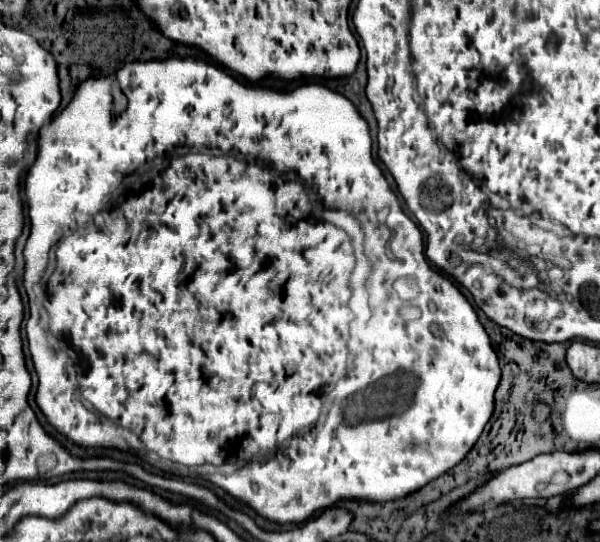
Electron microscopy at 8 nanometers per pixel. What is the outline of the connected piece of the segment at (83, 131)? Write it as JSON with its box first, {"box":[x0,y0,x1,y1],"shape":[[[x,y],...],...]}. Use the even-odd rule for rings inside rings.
{"box":[24,58,500,524],"shape":[[[170,58],[170,60],[150,60],[150,62],[136,62],[136,64],[126,64],[126,66],[124,66],[124,68],[122,68],[122,70],[120,70],[120,72],[116,72],[116,74],[114,74],[114,76],[110,76],[110,78],[98,78],[98,80],[88,80],[88,82],[84,82],[84,84],[80,84],[80,86],[78,86],[78,90],[76,90],[76,94],[74,94],[74,98],[72,98],[72,102],[70,102],[70,104],[68,104],[68,106],[66,106],[66,108],[64,108],[64,110],[62,110],[62,112],[60,112],[60,114],[58,114],[58,116],[56,116],[56,118],[54,118],[54,120],[52,120],[52,122],[50,122],[50,124],[48,124],[48,126],[44,126],[44,128],[42,128],[42,130],[40,130],[40,136],[38,136],[38,144],[40,144],[40,150],[38,150],[38,158],[36,158],[36,162],[34,162],[34,164],[32,164],[32,168],[30,168],[30,170],[28,170],[28,176],[26,176],[26,198],[28,198],[28,216],[30,216],[30,238],[28,238],[28,242],[26,242],[26,248],[24,248],[24,258],[26,258],[26,272],[24,272],[24,288],[26,288],[26,292],[28,292],[28,296],[30,296],[30,320],[28,320],[28,324],[26,324],[26,336],[28,336],[28,348],[30,348],[30,354],[32,354],[32,362],[34,362],[34,370],[36,370],[36,374],[38,374],[38,380],[40,380],[40,384],[38,384],[38,392],[36,392],[36,402],[38,402],[38,406],[40,406],[40,408],[42,408],[42,412],[44,412],[44,414],[46,414],[46,418],[48,418],[48,422],[50,422],[50,424],[52,424],[52,426],[54,426],[54,428],[58,428],[58,430],[60,430],[60,432],[62,432],[62,434],[66,434],[66,436],[68,436],[68,438],[70,438],[70,440],[74,440],[74,442],[76,442],[76,444],[82,444],[82,446],[83,446],[83,447],[93,447],[93,448],[98,448],[98,447],[100,447],[100,448],[101,448],[101,447],[103,447],[103,445],[102,445],[102,444],[103,444],[103,441],[102,441],[102,438],[104,438],[104,436],[108,436],[108,434],[110,434],[110,426],[108,426],[108,424],[102,424],[102,422],[100,422],[100,418],[96,418],[96,417],[104,417],[104,416],[108,416],[108,418],[110,418],[110,420],[114,420],[114,422],[118,422],[118,424],[120,424],[120,426],[124,426],[124,428],[128,428],[128,430],[132,430],[132,432],[134,432],[134,434],[136,434],[136,436],[140,436],[140,440],[142,440],[142,442],[144,442],[144,444],[146,444],[146,448],[148,448],[148,450],[152,450],[152,452],[156,452],[156,454],[158,454],[158,456],[160,456],[160,458],[164,458],[164,460],[170,460],[170,462],[178,462],[178,464],[184,464],[184,466],[200,466],[200,464],[204,464],[204,462],[210,462],[210,464],[214,464],[214,466],[220,466],[220,464],[222,464],[222,462],[230,462],[230,460],[234,460],[234,458],[246,458],[246,460],[250,460],[250,458],[254,458],[254,456],[264,456],[264,454],[268,454],[268,452],[272,452],[272,450],[278,450],[278,446],[284,446],[284,444],[286,444],[286,446],[288,446],[288,448],[290,448],[290,446],[292,446],[292,440],[294,440],[294,438],[296,438],[296,450],[279,450],[279,451],[278,451],[278,452],[277,452],[277,453],[276,453],[276,456],[270,456],[270,458],[266,458],[266,460],[250,460],[250,462],[246,462],[246,464],[244,464],[244,466],[242,466],[242,468],[236,468],[236,470],[234,470],[234,472],[232,472],[232,474],[218,474],[218,476],[220,476],[220,480],[218,480],[218,478],[216,478],[216,482],[214,482],[214,484],[216,484],[216,486],[220,486],[220,488],[224,488],[224,490],[226,490],[226,492],[230,492],[230,494],[232,494],[232,496],[234,496],[234,498],[238,498],[238,500],[242,500],[242,502],[246,502],[246,504],[248,504],[248,506],[252,506],[252,508],[254,508],[254,510],[256,510],[256,512],[258,512],[258,514],[260,514],[260,516],[264,516],[264,518],[268,518],[268,520],[270,520],[270,522],[278,522],[278,524],[292,524],[292,522],[304,522],[304,520],[306,520],[306,518],[310,518],[310,516],[312,516],[312,514],[314,514],[314,512],[316,512],[316,510],[324,510],[324,508],[328,508],[328,506],[332,506],[332,504],[336,504],[336,502],[338,502],[338,500],[354,500],[354,498],[364,498],[364,500],[370,500],[370,502],[386,502],[386,500],[394,500],[394,498],[404,498],[404,496],[408,496],[408,494],[410,494],[410,492],[414,492],[414,490],[418,490],[418,488],[422,488],[422,486],[424,486],[424,484],[426,484],[426,482],[430,482],[430,480],[434,480],[434,478],[436,478],[436,476],[440,476],[440,474],[444,474],[444,472],[446,472],[446,470],[450,470],[450,468],[452,468],[452,466],[454,466],[454,464],[456,464],[456,462],[460,462],[460,460],[462,460],[462,458],[464,458],[464,456],[466,456],[466,454],[468,454],[468,450],[470,450],[470,448],[472,448],[472,446],[474,446],[474,442],[476,442],[476,440],[478,440],[478,436],[480,436],[480,434],[482,434],[482,430],[484,430],[484,426],[486,426],[486,422],[488,422],[488,418],[490,418],[490,416],[492,416],[492,410],[494,410],[494,390],[496,390],[496,386],[498,386],[498,382],[500,382],[500,366],[498,366],[498,358],[496,358],[496,354],[494,354],[494,350],[492,350],[492,346],[490,346],[490,340],[488,340],[488,334],[486,334],[486,332],[484,332],[484,328],[482,328],[482,324],[480,324],[480,322],[478,322],[478,316],[476,316],[476,312],[472,312],[472,306],[470,306],[470,302],[468,302],[468,300],[466,300],[466,298],[464,298],[464,294],[462,294],[462,292],[460,292],[460,290],[458,290],[458,288],[456,288],[456,286],[454,286],[454,284],[452,284],[452,282],[450,282],[450,280],[448,280],[448,278],[446,278],[446,277],[444,277],[444,276],[443,276],[443,275],[441,275],[441,274],[440,274],[440,273],[438,273],[438,272],[437,272],[437,271],[436,271],[436,270],[434,270],[434,269],[433,269],[433,268],[431,268],[431,266],[430,266],[430,265],[429,265],[429,263],[428,263],[428,261],[427,261],[427,259],[426,259],[426,256],[425,256],[425,249],[424,249],[424,240],[423,240],[423,234],[422,234],[422,231],[421,231],[421,229],[420,229],[420,227],[419,227],[419,226],[416,226],[416,224],[415,224],[415,222],[413,222],[413,221],[412,221],[412,220],[411,220],[411,218],[409,218],[409,216],[407,216],[407,214],[405,214],[405,213],[404,213],[404,211],[403,211],[403,210],[402,210],[402,208],[401,208],[401,205],[400,205],[400,201],[399,201],[399,196],[398,196],[398,193],[397,193],[397,192],[396,192],[396,191],[395,191],[395,190],[394,190],[394,189],[393,189],[393,188],[392,188],[392,187],[391,187],[391,186],[390,186],[390,184],[388,184],[388,182],[387,182],[387,180],[386,180],[386,178],[385,178],[385,176],[384,176],[384,174],[383,174],[383,173],[382,173],[382,171],[381,171],[381,170],[380,170],[380,168],[378,168],[378,166],[376,166],[376,162],[374,162],[374,158],[372,158],[372,138],[370,138],[370,132],[368,132],[368,124],[366,124],[366,120],[364,120],[364,118],[362,118],[362,116],[360,116],[360,114],[358,114],[358,110],[356,110],[356,108],[354,108],[354,104],[352,104],[352,102],[350,102],[350,100],[348,100],[348,98],[344,98],[344,96],[342,96],[342,94],[338,94],[338,92],[332,92],[332,90],[328,90],[328,88],[324,88],[324,86],[320,86],[320,84],[302,84],[302,86],[298,86],[298,88],[296,88],[296,90],[268,90],[268,88],[256,88],[256,86],[254,86],[254,84],[244,84],[244,82],[240,82],[240,80],[236,80],[236,78],[232,78],[232,76],[230,76],[230,74],[228,74],[228,72],[224,72],[224,70],[222,70],[222,68],[218,68],[218,66],[216,66],[216,64],[214,64],[214,62],[208,62],[208,60],[200,60],[200,58],[186,58],[186,60],[182,60],[182,58]],[[176,146],[184,146],[184,148],[188,148],[188,150],[190,150],[190,152],[200,152],[200,150],[202,150],[202,148],[212,148],[212,146],[216,146],[216,148],[218,148],[218,150],[222,150],[222,152],[232,152],[232,150],[236,150],[236,152],[242,152],[242,154],[250,154],[250,156],[254,156],[254,158],[256,158],[256,160],[262,160],[262,162],[266,162],[266,164],[270,164],[270,166],[272,166],[272,168],[274,168],[274,170],[272,170],[272,168],[268,168],[268,166],[264,166],[264,164],[250,164],[250,166],[248,166],[248,164],[244,164],[244,162],[240,162],[240,160],[236,160],[236,158],[234,158],[234,156],[220,156],[220,158],[212,158],[212,156],[202,156],[202,154],[184,154],[184,156],[174,156],[174,158],[170,158],[170,156],[172,156],[172,154],[174,154],[174,148],[176,148]],[[152,158],[168,158],[168,160],[164,160],[164,162],[162,162],[162,164],[160,164],[160,166],[158,166],[158,168],[154,168],[154,170],[152,170],[152,172],[148,172],[148,174],[146,174],[146,176],[144,176],[144,178],[142,178],[142,180],[140,180],[140,182],[138,182],[138,184],[130,184],[130,186],[120,186],[120,184],[122,184],[122,180],[124,180],[124,178],[126,178],[126,176],[128,176],[128,174],[132,174],[132,172],[134,172],[134,170],[138,170],[138,166],[144,166],[144,164],[146,164],[146,160],[152,160]],[[276,170],[280,170],[280,172],[284,172],[284,174],[290,174],[290,172],[294,172],[294,174],[296,174],[296,176],[298,176],[298,178],[300,178],[300,180],[302,180],[302,184],[306,184],[306,186],[308,186],[308,188],[310,188],[310,186],[312,186],[312,184],[314,184],[314,190],[316,190],[316,194],[320,194],[320,200],[322,200],[322,202],[324,202],[324,206],[326,206],[326,208],[330,208],[330,210],[346,210],[346,212],[348,212],[348,214],[352,214],[352,216],[354,216],[354,218],[356,218],[356,220],[358,220],[358,226],[360,226],[360,230],[362,230],[362,234],[364,234],[364,230],[370,230],[370,234],[374,234],[374,236],[376,236],[376,238],[378,238],[378,240],[384,240],[384,238],[388,238],[388,236],[392,236],[392,238],[390,238],[390,242],[388,242],[388,244],[386,244],[386,242],[378,242],[378,244],[374,244],[374,246],[376,246],[376,250],[374,250],[374,258],[376,258],[376,256],[378,256],[378,258],[380,258],[380,256],[382,256],[382,252],[384,252],[384,250],[382,250],[382,248],[384,248],[384,246],[386,246],[386,248],[388,248],[388,252],[390,252],[390,254],[388,254],[388,258],[396,258],[396,264],[398,264],[398,266],[400,266],[400,272],[396,272],[396,278],[394,278],[394,282],[392,282],[392,284],[390,284],[390,286],[392,286],[392,290],[390,290],[390,292],[386,292],[386,272],[384,272],[384,278],[382,278],[382,288],[384,288],[384,292],[382,292],[382,294],[380,294],[380,306],[378,306],[378,304],[370,304],[370,300],[372,300],[372,294],[370,294],[370,292],[374,292],[374,284],[372,284],[372,290],[370,290],[370,288],[368,288],[368,286],[370,286],[370,278],[372,278],[372,276],[374,276],[374,268],[373,268],[373,269],[372,269],[372,271],[371,271],[371,272],[370,272],[370,273],[364,273],[364,271],[361,271],[361,272],[360,272],[360,273],[359,273],[359,275],[358,275],[358,277],[356,277],[356,288],[352,288],[352,291],[351,291],[351,289],[350,289],[350,287],[352,287],[352,277],[351,277],[351,276],[352,276],[352,273],[353,273],[353,270],[354,270],[354,268],[355,268],[355,264],[356,264],[356,257],[355,257],[355,254],[352,254],[352,246],[350,246],[350,238],[348,238],[348,236],[346,236],[346,234],[344,234],[344,232],[342,232],[342,230],[338,230],[338,228],[334,228],[334,226],[332,226],[332,224],[328,224],[328,222],[324,222],[324,220],[322,220],[322,218],[320,218],[320,214],[318,214],[318,210],[320,210],[320,208],[318,208],[318,206],[316,206],[316,200],[314,200],[314,198],[312,198],[312,194],[310,194],[310,192],[306,192],[306,188],[304,188],[304,186],[302,186],[302,184],[300,184],[300,180],[288,180],[288,178],[286,178],[286,176],[280,176],[280,174],[278,174],[278,172],[276,172]],[[54,248],[56,248],[56,258],[58,258],[58,266],[56,266],[56,270],[54,270],[54,274],[52,274],[52,276],[50,276],[50,278],[48,278],[48,282],[46,282],[46,284],[44,284],[44,292],[46,292],[46,300],[44,300],[44,306],[46,306],[46,310],[48,310],[48,314],[50,314],[50,330],[52,330],[52,334],[54,334],[54,336],[56,336],[56,338],[58,338],[58,340],[60,340],[60,342],[62,342],[62,346],[64,346],[64,350],[66,350],[66,352],[68,352],[68,356],[70,356],[70,358],[72,358],[72,360],[74,360],[74,362],[73,362],[73,361],[71,361],[71,359],[70,359],[70,358],[69,358],[69,357],[68,357],[68,356],[67,356],[67,354],[65,354],[65,353],[63,353],[63,352],[62,352],[62,351],[59,351],[59,350],[56,350],[56,349],[54,349],[54,348],[53,348],[53,347],[52,347],[52,346],[50,346],[50,344],[48,344],[48,340],[46,340],[46,334],[44,334],[44,330],[42,330],[42,324],[40,324],[40,312],[38,312],[38,308],[36,308],[36,294],[34,294],[34,292],[32,292],[32,288],[34,288],[34,284],[36,284],[36,282],[40,282],[40,278],[42,278],[42,274],[44,274],[44,272],[46,272],[46,266],[48,266],[48,254],[50,254],[50,252],[52,252],[52,250],[54,250]],[[354,292],[356,292],[356,294],[358,294],[358,298],[356,298],[356,306],[354,306],[354,308],[352,308],[352,306],[350,306],[350,302],[354,302]],[[349,307],[350,307],[350,308],[351,308],[351,309],[359,309],[359,310],[358,310],[358,314],[357,314],[357,318],[356,318],[356,316],[355,316],[355,314],[354,314],[354,313],[353,313],[353,312],[352,312],[352,311],[351,311],[351,309],[350,309],[350,308],[349,308]],[[74,369],[76,369],[76,370],[78,370],[78,382],[80,382],[80,388],[82,388],[82,396],[84,396],[84,398],[86,398],[86,400],[88,400],[88,402],[90,402],[90,404],[92,404],[92,406],[90,406],[90,405],[84,405],[84,404],[83,404],[83,402],[80,402],[80,398],[76,398],[76,387],[77,387],[77,384],[76,384],[76,377],[77,377],[77,375],[76,375],[76,374],[77,374],[77,372],[76,372],[76,371],[74,371]],[[339,380],[340,380],[340,384],[342,384],[342,382],[344,382],[344,384],[342,384],[342,386],[338,386],[338,390],[332,390],[332,394],[328,394],[328,414],[326,414],[326,412],[325,412],[325,401],[326,401],[326,400],[325,400],[325,396],[324,396],[324,392],[326,392],[326,390],[330,390],[330,388],[332,388],[332,386],[334,386],[334,384],[337,384],[337,382],[338,382],[338,381],[339,381]],[[319,420],[320,420],[320,426],[316,426],[316,430],[302,430],[302,428],[308,428],[308,426],[312,426],[312,424],[314,424],[314,422],[316,422],[316,423],[317,423],[317,422],[319,422]]]}

